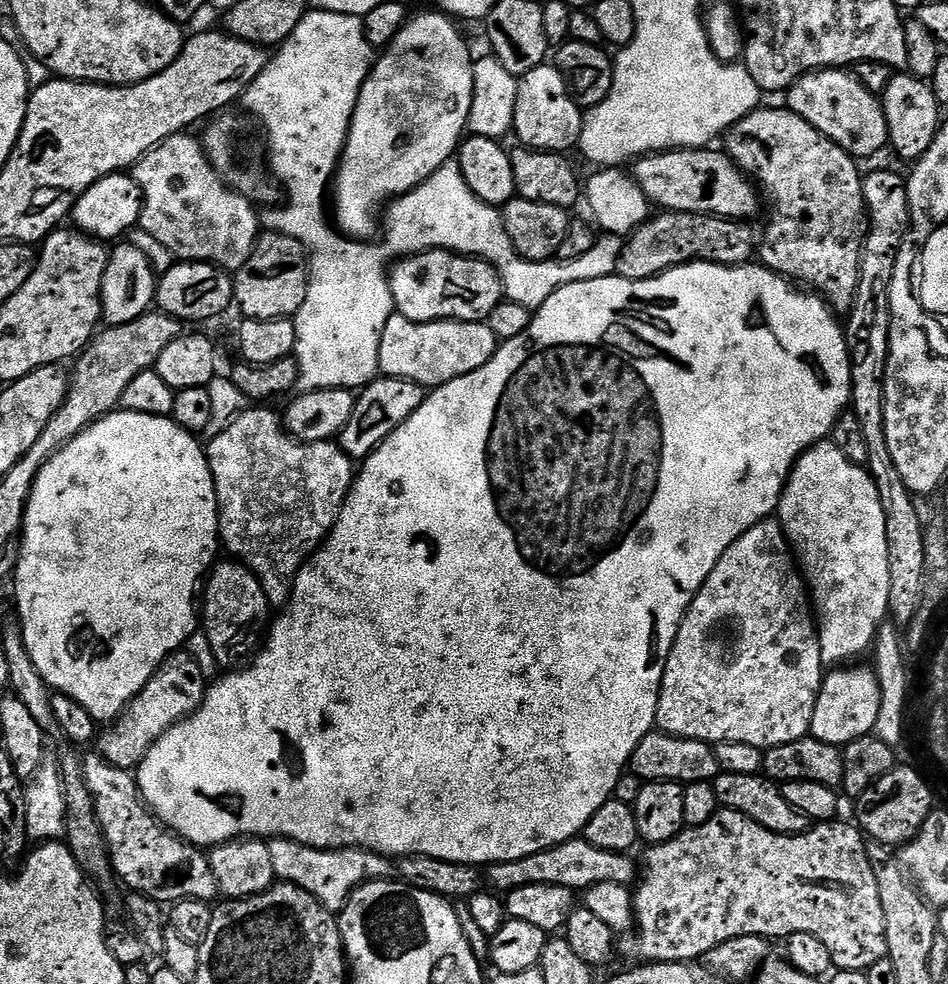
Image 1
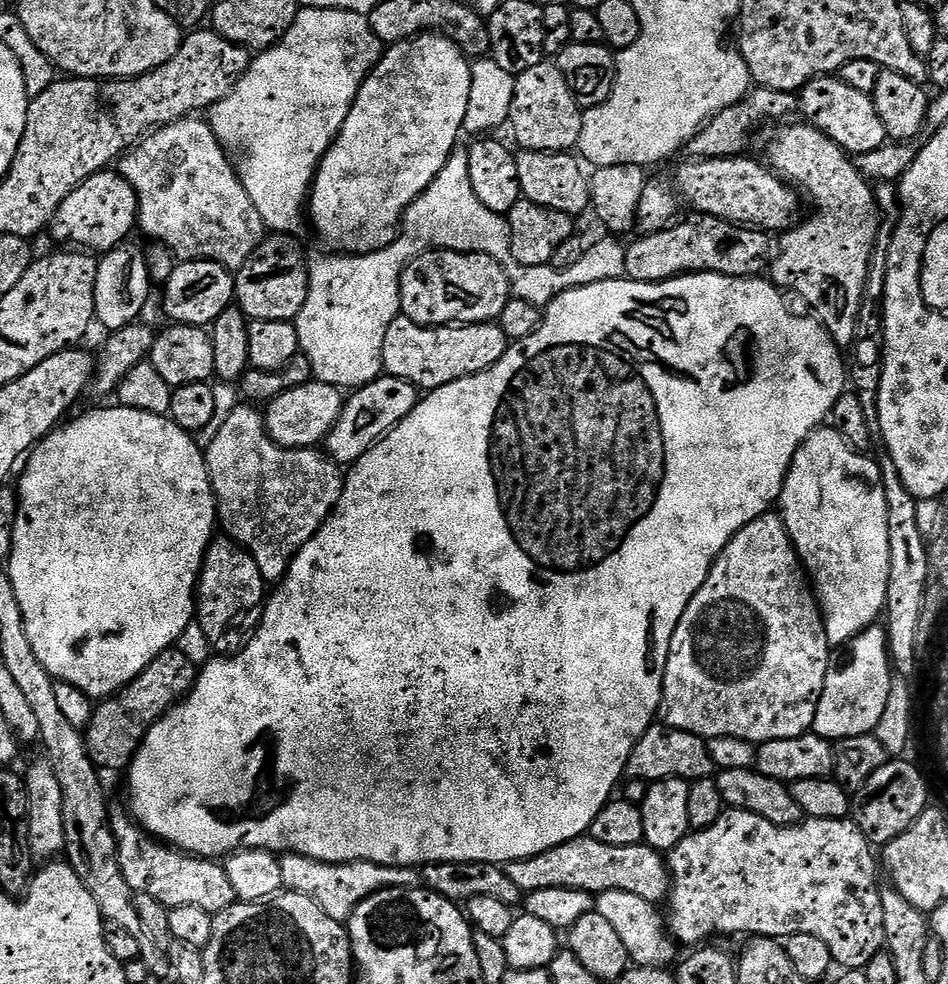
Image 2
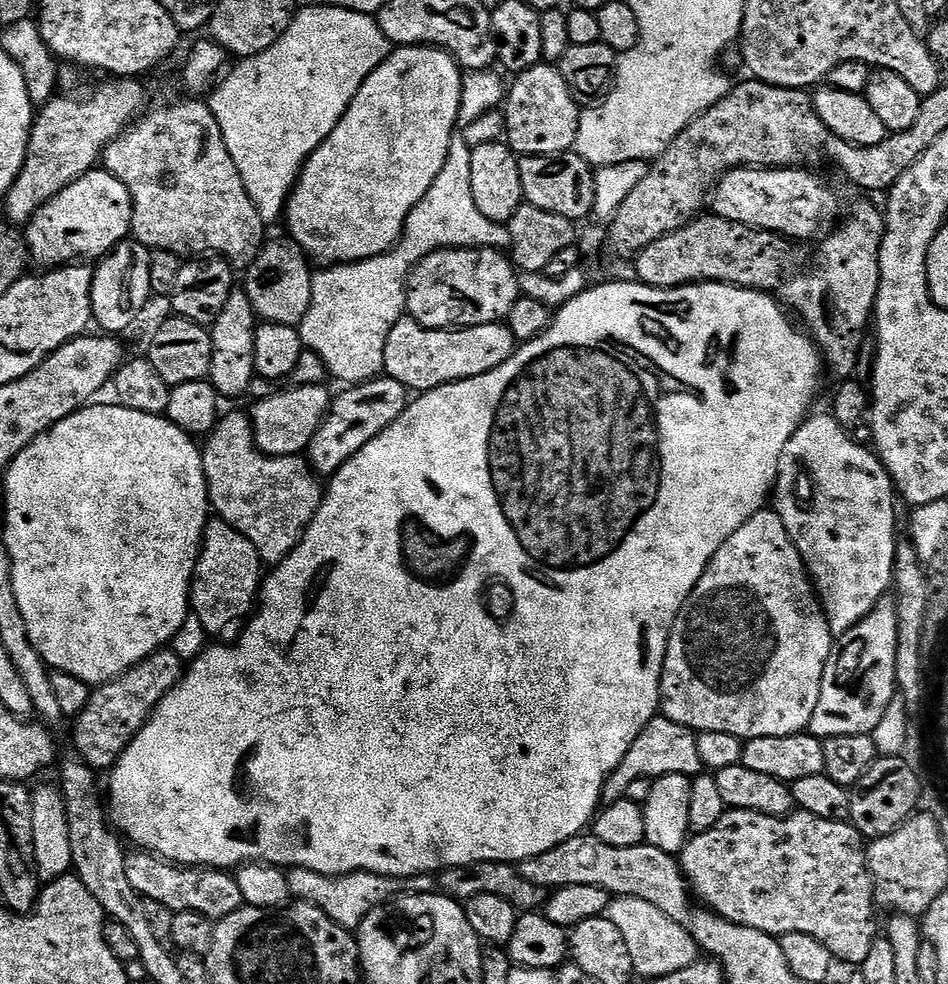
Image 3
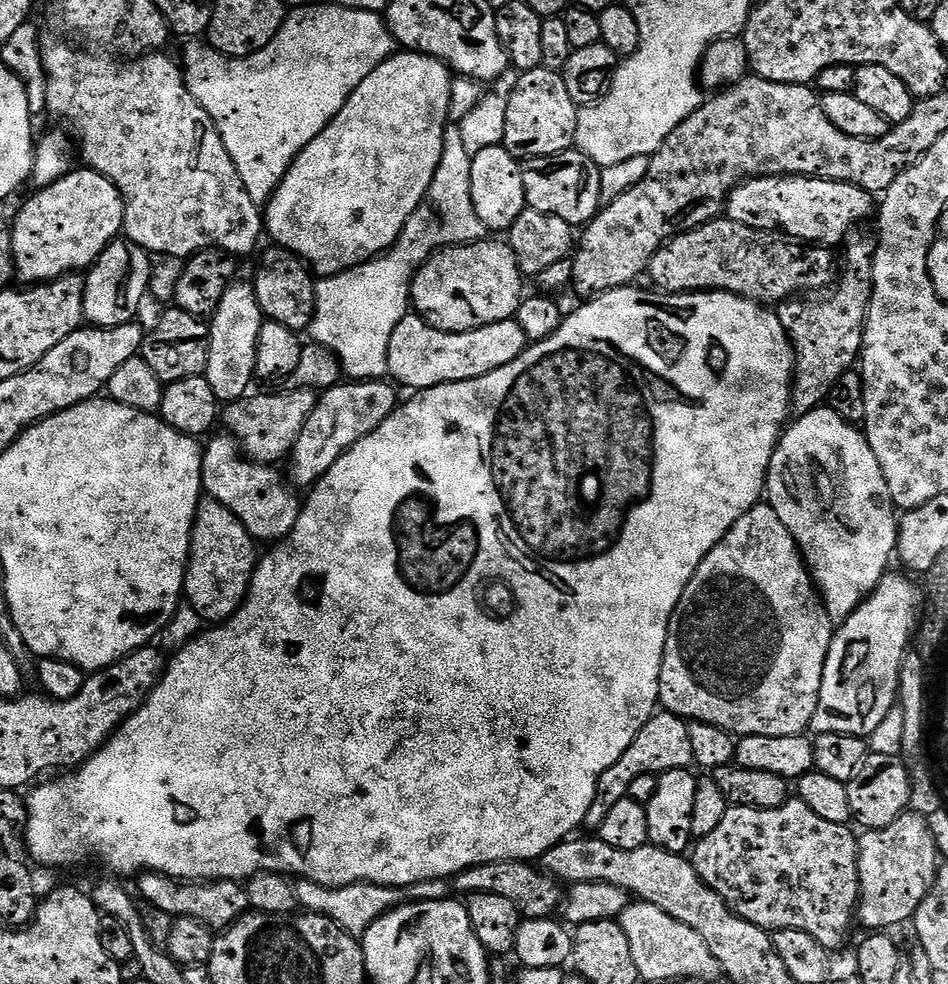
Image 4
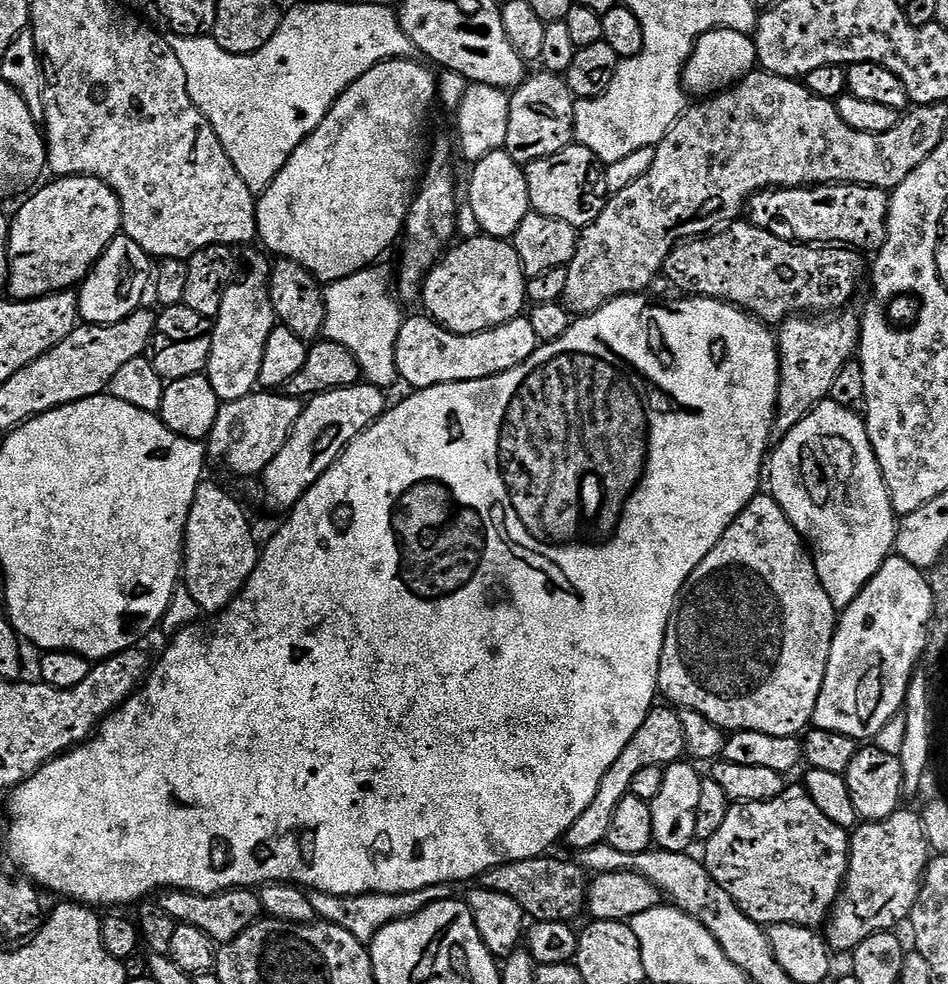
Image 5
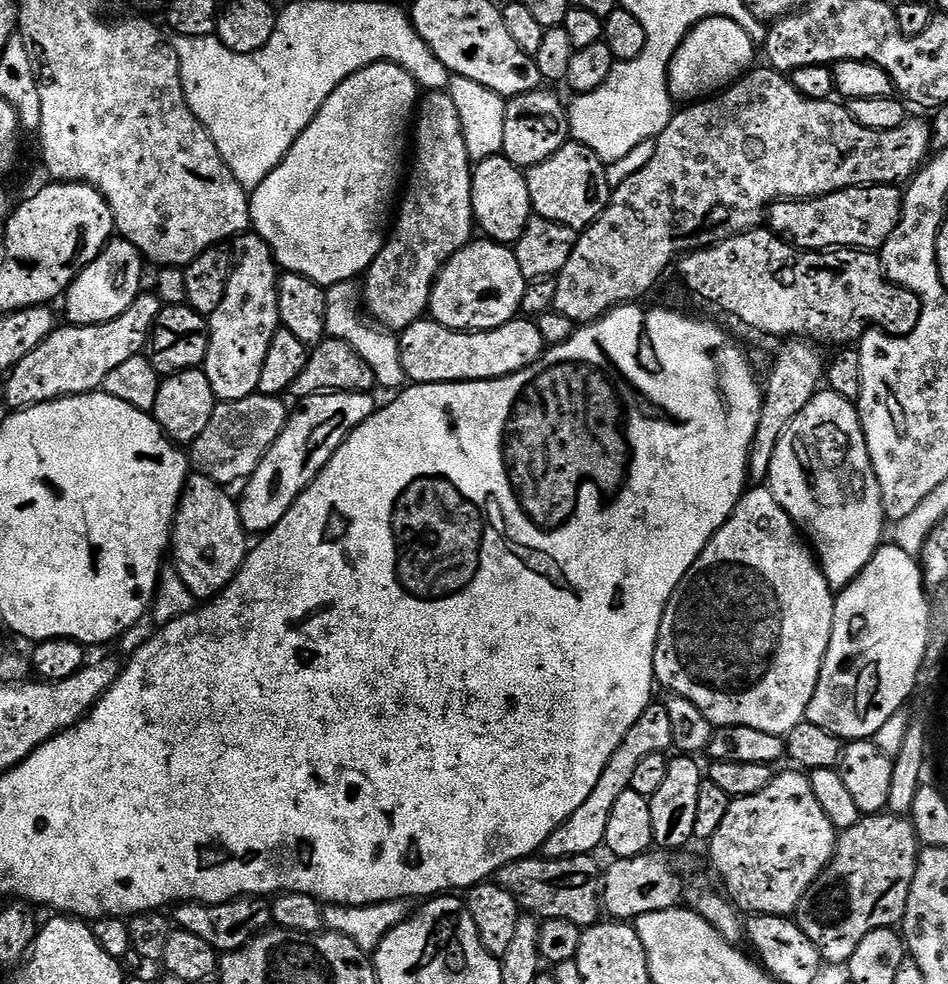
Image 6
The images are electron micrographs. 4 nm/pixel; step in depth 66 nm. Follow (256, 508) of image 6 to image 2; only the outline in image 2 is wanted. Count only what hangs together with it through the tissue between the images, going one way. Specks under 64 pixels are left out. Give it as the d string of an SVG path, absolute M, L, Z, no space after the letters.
M381 374L372 383L355 389L345 399L342 414L330 430L326 441L327 455L341 466L355 464L356 460L371 450L391 428L398 426L398 422L402 422L402 418L406 418L410 410L414 410L417 399L418 390L413 384L387 374Z

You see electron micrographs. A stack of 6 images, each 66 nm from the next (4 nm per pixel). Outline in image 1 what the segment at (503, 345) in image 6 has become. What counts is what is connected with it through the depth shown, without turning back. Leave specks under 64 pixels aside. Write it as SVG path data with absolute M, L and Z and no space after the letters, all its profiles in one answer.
M393 314L382 330L380 372L384 376L409 380L425 390L431 390L486 366L497 347L495 333L484 322L432 320L429 324L419 324L405 316Z

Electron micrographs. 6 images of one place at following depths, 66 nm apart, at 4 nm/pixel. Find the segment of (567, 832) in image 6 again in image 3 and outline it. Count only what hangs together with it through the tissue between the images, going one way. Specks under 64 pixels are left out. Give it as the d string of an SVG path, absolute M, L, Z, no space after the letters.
M657 714L644 727L642 734L638 734L634 746L630 746L630 750L626 750L626 758L622 758L622 762L618 762L616 769L608 775L608 780L604 784L602 800L604 804L613 804L625 799L630 782L653 781L666 774L682 774L691 778L701 775L704 771L702 757L698 754L697 733L678 722L670 722L670 718L666 718L663 714Z

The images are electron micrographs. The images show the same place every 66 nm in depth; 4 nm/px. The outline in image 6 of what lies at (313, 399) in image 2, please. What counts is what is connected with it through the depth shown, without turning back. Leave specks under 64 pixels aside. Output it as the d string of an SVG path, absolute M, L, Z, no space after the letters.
M257 394L217 403L214 414L210 414L210 422L206 425L206 430L202 430L202 434L198 434L198 438L190 446L191 467L199 475L209 476L215 484L221 486L229 486L228 484L236 483L239 485L241 482L247 481L248 477L254 474L254 470L258 470L266 450L270 450L270 446L274 446L278 434L282 434L282 430L286 426L290 408L289 405L284 405L284 402L279 396Z

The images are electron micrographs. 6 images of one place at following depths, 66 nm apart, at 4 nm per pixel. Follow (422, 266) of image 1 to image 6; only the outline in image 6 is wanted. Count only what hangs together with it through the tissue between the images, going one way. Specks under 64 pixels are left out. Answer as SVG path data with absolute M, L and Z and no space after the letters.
M487 238L473 239L440 272L432 287L431 319L455 332L488 332L517 319L526 281L515 251Z

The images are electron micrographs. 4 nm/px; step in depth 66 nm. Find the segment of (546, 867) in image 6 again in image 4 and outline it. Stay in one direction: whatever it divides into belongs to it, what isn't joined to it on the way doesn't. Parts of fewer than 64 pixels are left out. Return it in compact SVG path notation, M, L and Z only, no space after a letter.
M523 860L490 862L462 870L454 878L454 888L457 893L464 892L463 894L499 894L502 898L514 902L525 920L549 919L555 913L552 911L561 907L566 896L561 881Z

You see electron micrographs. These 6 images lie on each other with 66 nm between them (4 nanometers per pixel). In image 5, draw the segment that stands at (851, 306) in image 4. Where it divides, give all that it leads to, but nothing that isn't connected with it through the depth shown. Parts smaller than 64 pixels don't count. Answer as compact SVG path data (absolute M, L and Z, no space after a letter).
M849 310L831 318L809 318L793 314L778 328L780 349L780 385L776 399L776 418L772 422L772 440L779 442L806 414L830 397L830 386L838 378L838 370L857 355L860 342L861 317Z

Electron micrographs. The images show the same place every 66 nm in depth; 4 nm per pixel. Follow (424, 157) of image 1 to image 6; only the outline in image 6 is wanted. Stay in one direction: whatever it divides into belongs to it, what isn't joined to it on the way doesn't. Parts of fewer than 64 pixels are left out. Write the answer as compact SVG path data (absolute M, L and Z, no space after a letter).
M371 64L358 70L358 74L346 78L322 102L318 114L298 134L280 165L258 187L251 189L251 227L270 246L273 258L284 272L302 274L327 290L335 284L348 284L355 276L363 277L374 258L378 258L402 188L400 167L406 164L404 135L407 132L409 135L410 121L421 96L420 85L402 66Z

